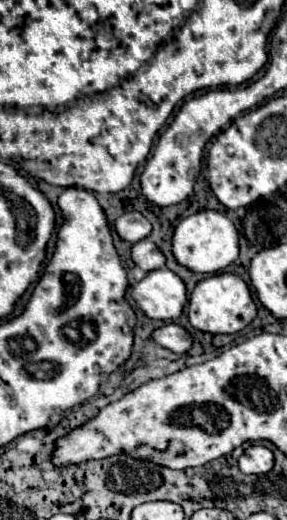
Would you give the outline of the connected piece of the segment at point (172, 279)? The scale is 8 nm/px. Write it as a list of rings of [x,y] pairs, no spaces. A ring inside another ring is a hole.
[[[162,266],[132,286],[132,298],[152,320],[178,320],[186,304],[186,286],[172,270]]]

